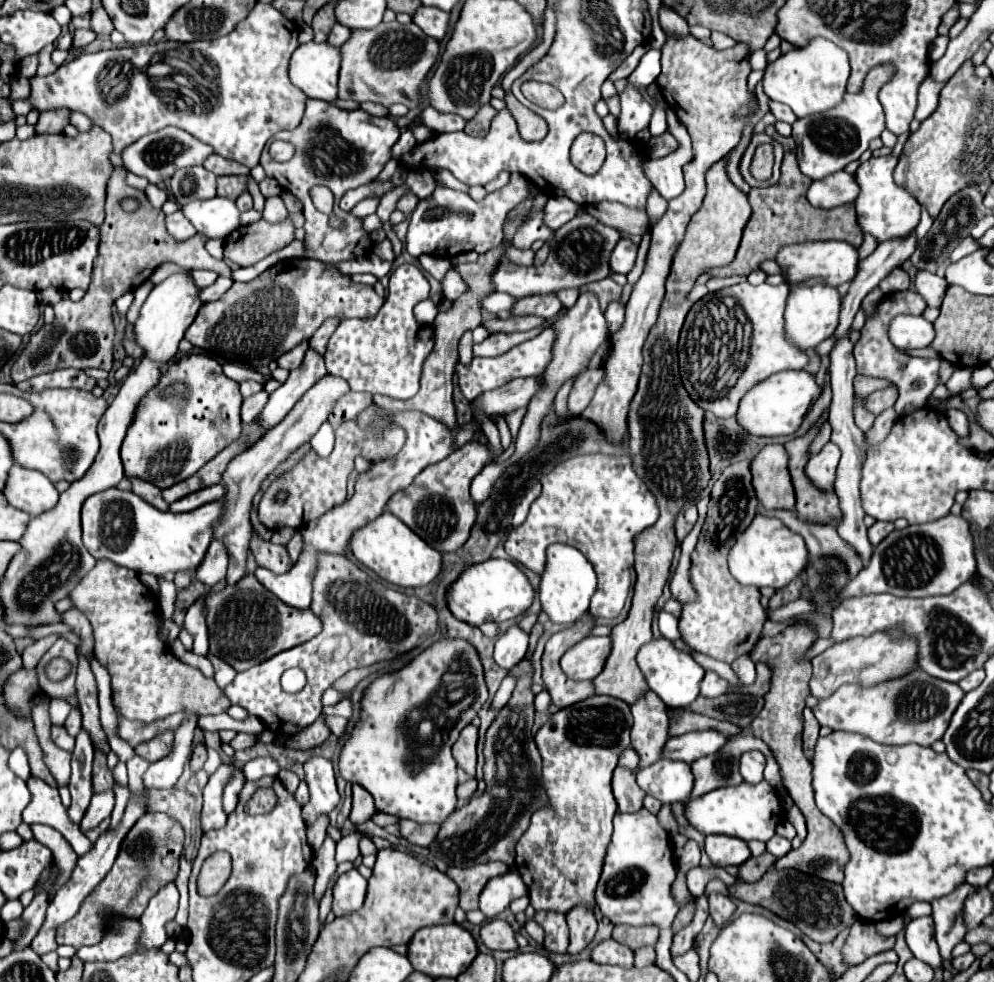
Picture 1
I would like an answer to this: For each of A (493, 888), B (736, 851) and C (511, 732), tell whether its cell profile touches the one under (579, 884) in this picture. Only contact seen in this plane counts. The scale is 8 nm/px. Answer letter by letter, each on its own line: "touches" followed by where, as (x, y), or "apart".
A: touches (522, 879)
B: apart
C: touches (536, 810)

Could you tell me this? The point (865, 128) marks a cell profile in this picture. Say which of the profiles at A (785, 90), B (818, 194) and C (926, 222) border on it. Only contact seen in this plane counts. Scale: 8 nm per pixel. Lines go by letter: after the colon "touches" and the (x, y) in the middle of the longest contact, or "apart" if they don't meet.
A: touches (826, 110)
B: touches (827, 176)
C: apart

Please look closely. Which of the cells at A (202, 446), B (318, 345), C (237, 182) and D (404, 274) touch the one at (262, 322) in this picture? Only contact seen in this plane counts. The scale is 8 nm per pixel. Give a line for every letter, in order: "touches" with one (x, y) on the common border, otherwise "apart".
A: touches (205, 352)
B: touches (322, 324)
C: apart
D: touches (364, 318)

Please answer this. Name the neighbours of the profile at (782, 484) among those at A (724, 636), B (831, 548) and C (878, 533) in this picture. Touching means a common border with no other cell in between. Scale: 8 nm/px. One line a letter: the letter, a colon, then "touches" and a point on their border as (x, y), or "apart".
A: touches (752, 484)
B: touches (775, 508)
C: apart

